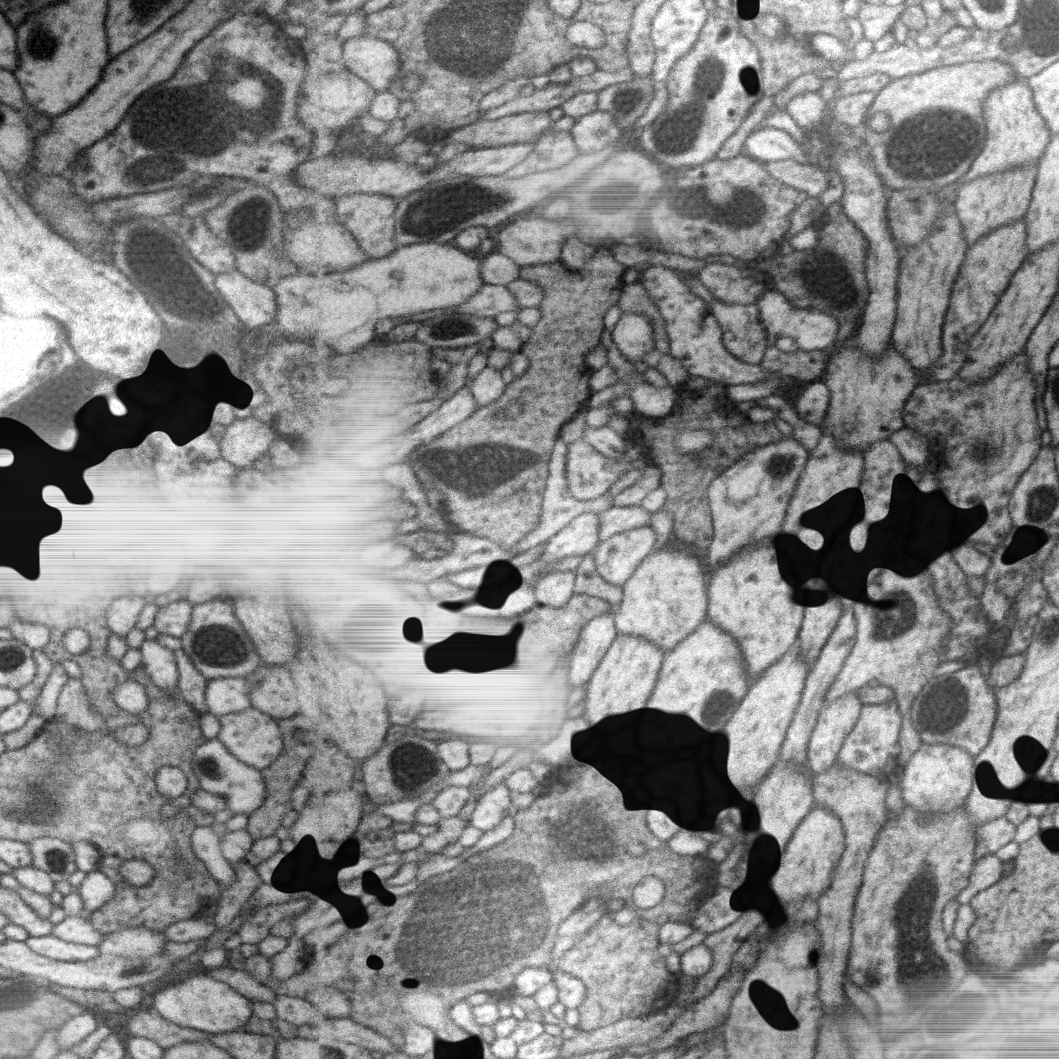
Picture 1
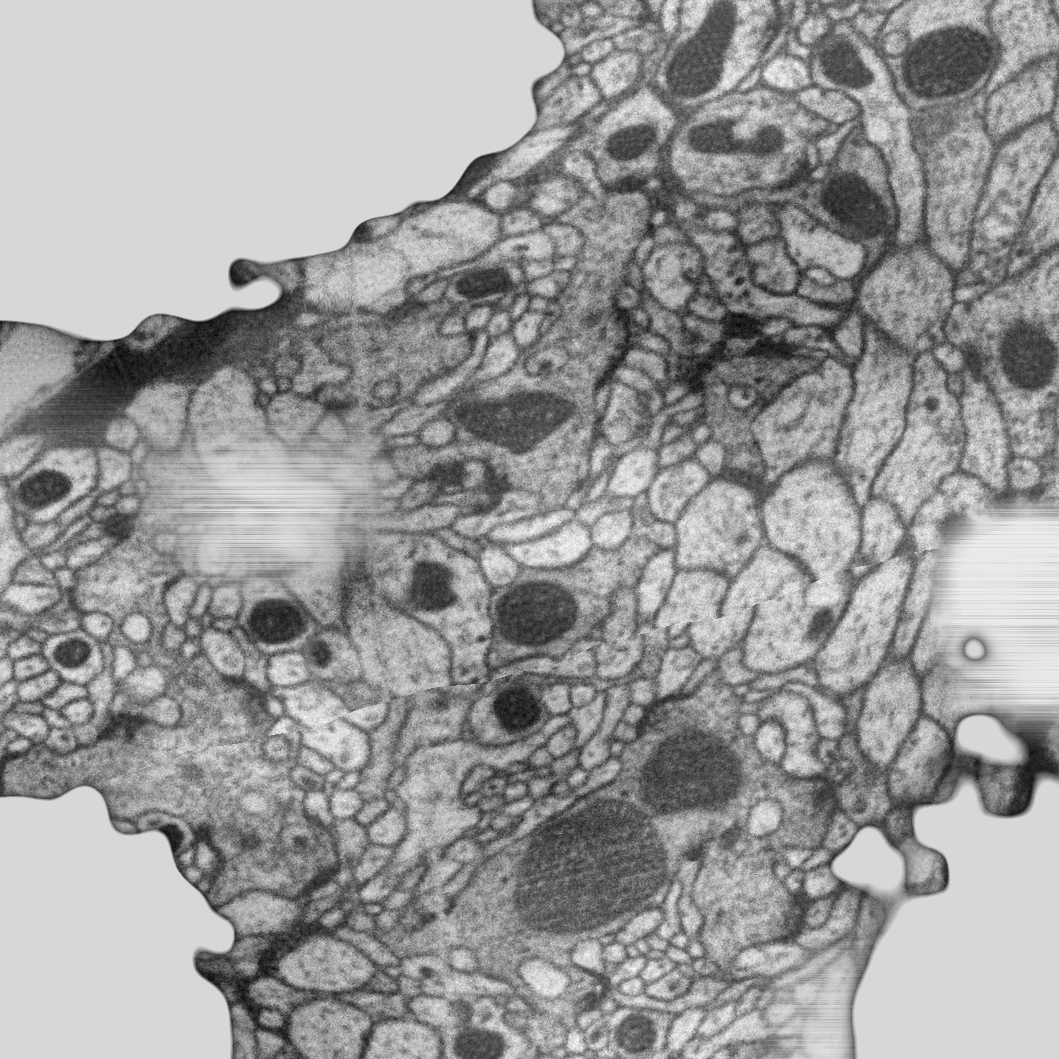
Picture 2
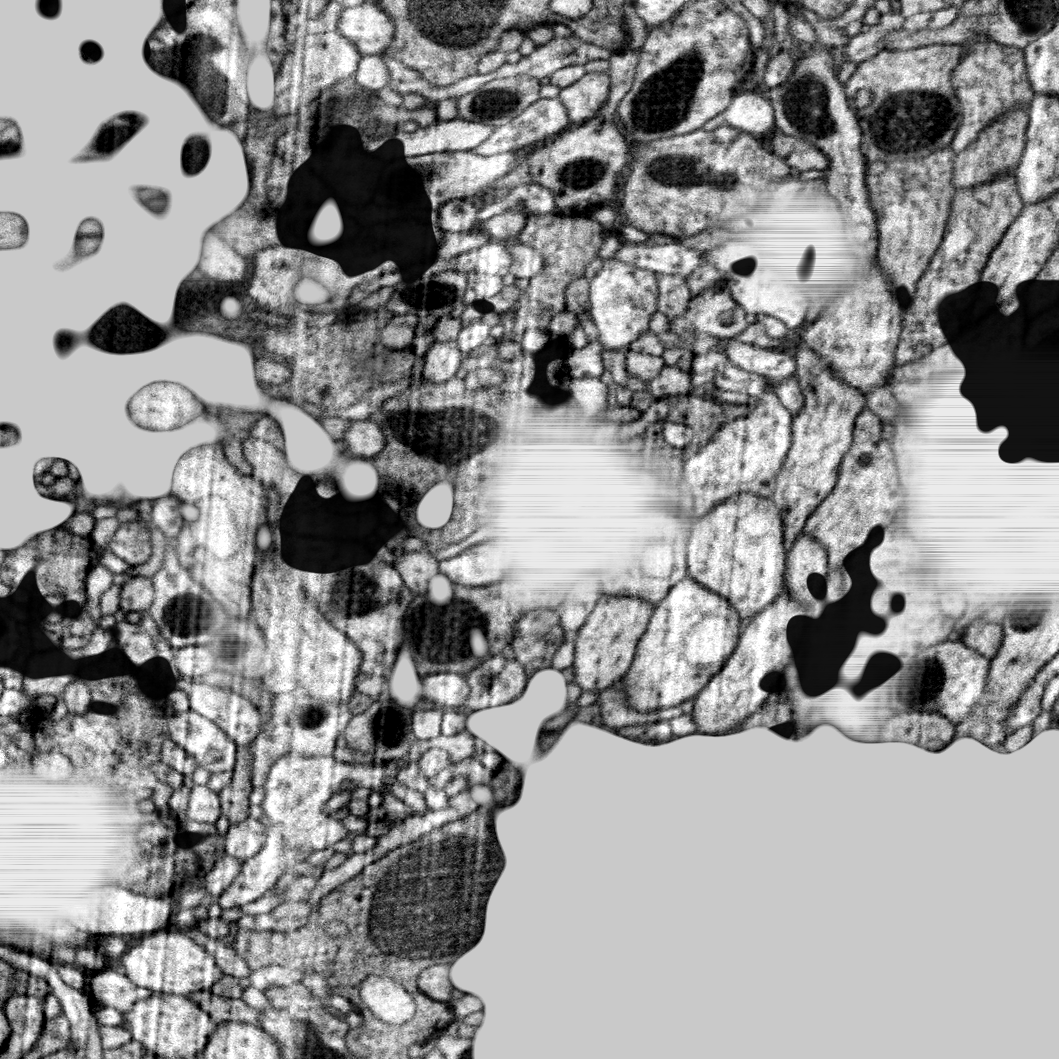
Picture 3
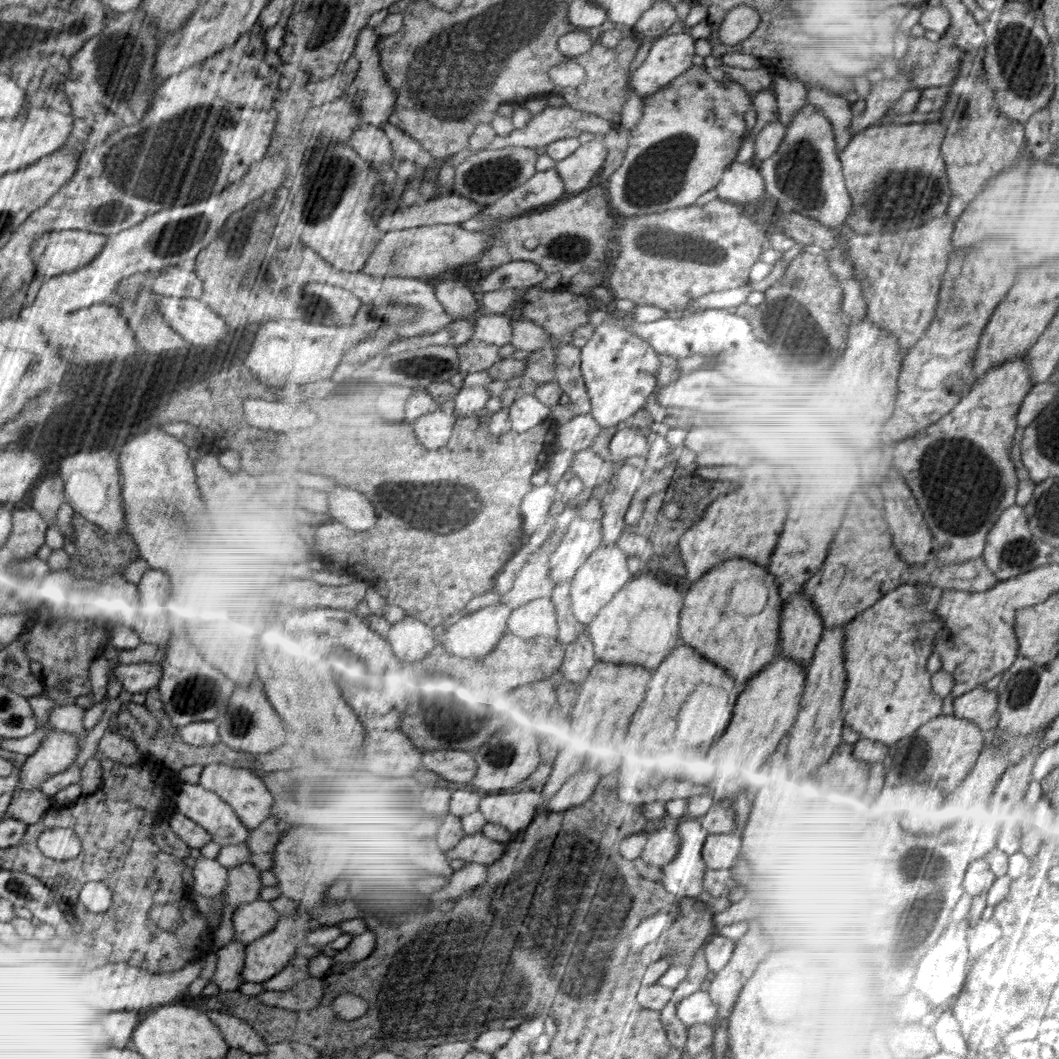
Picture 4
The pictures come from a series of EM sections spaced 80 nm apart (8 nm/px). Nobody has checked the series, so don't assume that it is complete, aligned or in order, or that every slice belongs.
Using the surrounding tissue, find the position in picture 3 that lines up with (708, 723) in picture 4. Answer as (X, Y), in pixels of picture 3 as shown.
(718, 647)

